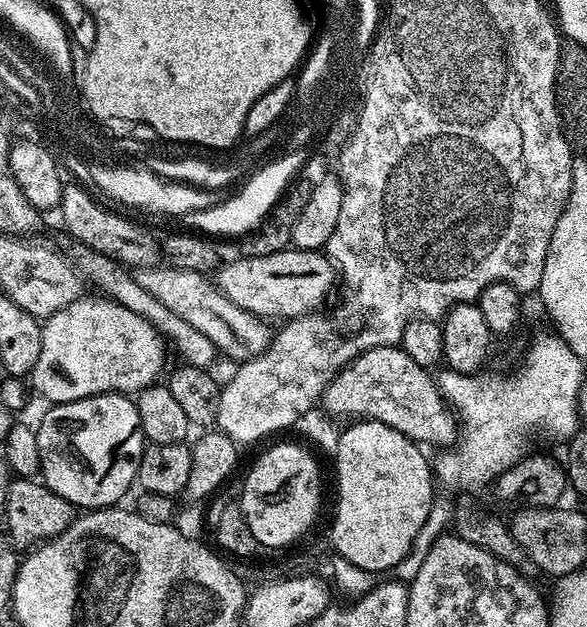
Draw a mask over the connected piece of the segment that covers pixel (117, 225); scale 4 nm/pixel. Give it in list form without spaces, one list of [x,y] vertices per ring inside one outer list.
[[[67,185],[63,189],[60,215],[62,214],[62,222],[66,225],[67,232],[74,237],[75,243],[96,248],[96,252],[104,252],[104,256],[121,262],[127,268],[147,270],[148,267],[159,265],[163,261],[159,239],[154,239],[144,227],[105,210],[92,195],[82,191],[85,189],[81,185],[73,185]]]

